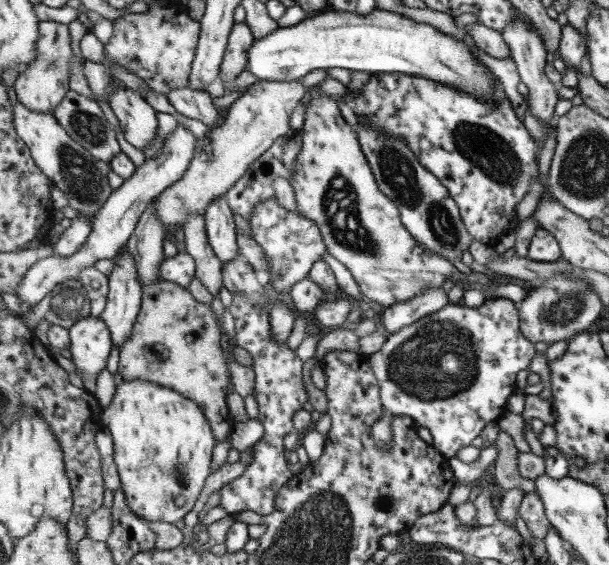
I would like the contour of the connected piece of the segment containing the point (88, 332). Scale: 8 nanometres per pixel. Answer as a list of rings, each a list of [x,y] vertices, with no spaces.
[[[90,315],[69,328],[71,336],[70,352],[76,369],[82,374],[84,389],[94,395],[96,378],[102,368],[106,368],[108,356],[112,352],[112,331],[102,316]]]

